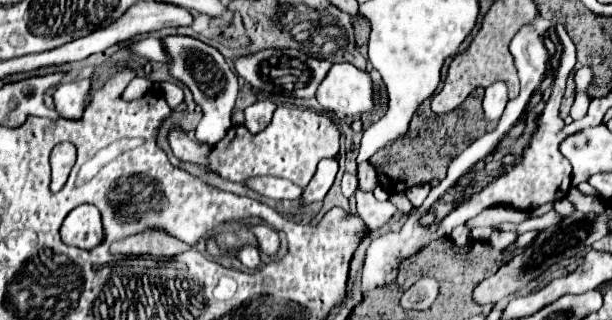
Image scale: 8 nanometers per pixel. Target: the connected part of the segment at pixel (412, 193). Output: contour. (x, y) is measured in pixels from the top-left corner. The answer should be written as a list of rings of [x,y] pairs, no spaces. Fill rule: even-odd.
[[[426,183],[423,185],[414,186],[405,191],[407,198],[413,205],[413,209],[411,210],[411,212],[415,211],[417,207],[420,207],[422,205],[423,201],[426,199],[430,190],[431,190],[430,185]]]

